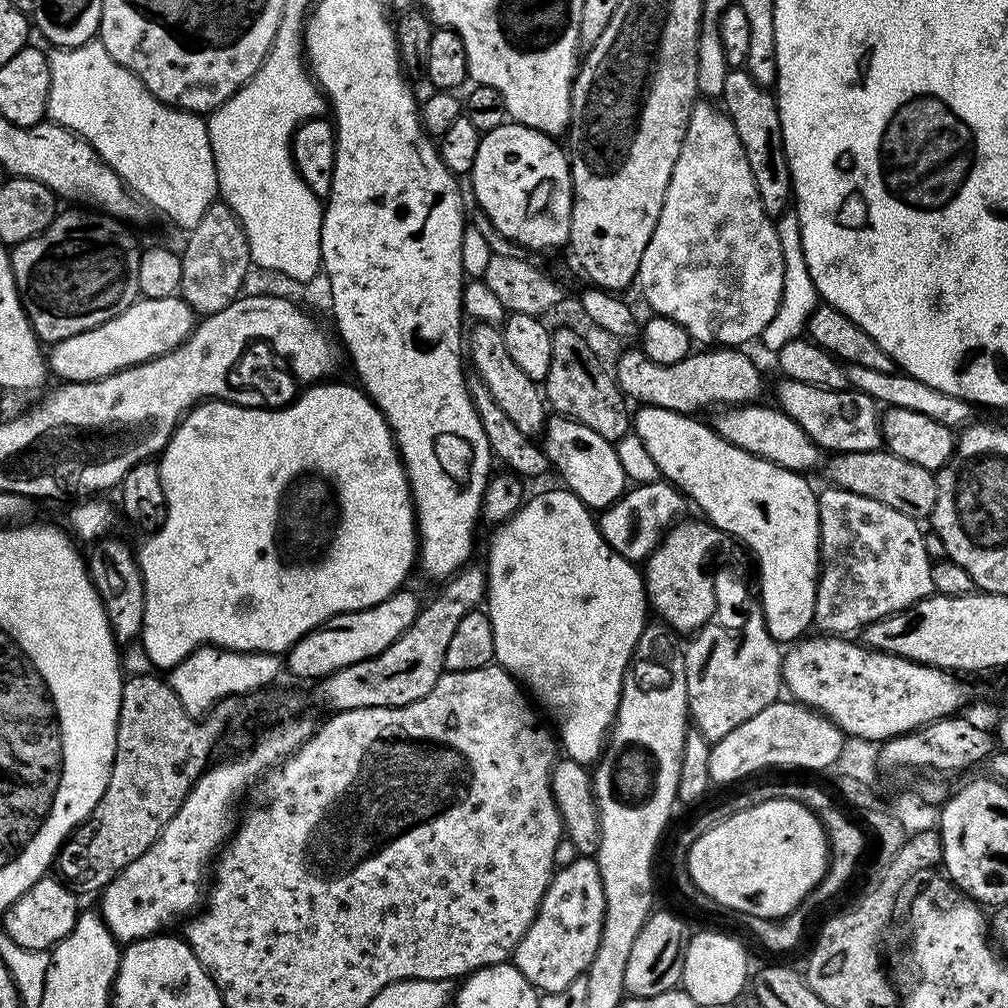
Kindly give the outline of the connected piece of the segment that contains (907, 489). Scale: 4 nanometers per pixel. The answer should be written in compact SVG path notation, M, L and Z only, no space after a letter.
M880 448L865 452L838 452L829 460L832 461L828 464L827 483L831 487L862 494L862 498L874 498L874 502L882 502L882 506L890 506L890 510L898 510L898 514L906 514L917 522L931 517L938 498L938 486L930 470L914 466L914 462L906 462L906 458L898 458L898 454Z

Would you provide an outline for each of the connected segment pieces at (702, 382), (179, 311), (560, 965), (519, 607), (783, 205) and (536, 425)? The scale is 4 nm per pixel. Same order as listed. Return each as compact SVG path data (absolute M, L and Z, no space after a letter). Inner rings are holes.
M628 346L616 360L614 379L629 401L640 406L674 410L685 414L700 414L711 404L743 406L759 401L764 392L764 376L750 357L736 346L716 346L711 350L696 350L682 362L663 364L650 362L639 347Z
M179 295L153 300L138 298L122 314L82 334L74 334L58 344L51 345L46 363L64 382L101 380L104 376L153 360L174 350L191 334L193 327L192 307L180 299Z
M591 856L573 859L553 871L538 914L514 953L516 969L544 994L566 990L574 978L585 975L602 938L604 887L600 871Z
M563 486L552 488L549 492L540 492L537 496L529 495L520 505L520 509L499 525L495 531L496 533L492 536L492 545L488 548L488 564L486 563L486 611L490 618L490 626L494 626L495 663L507 670L517 682L523 685L534 700L534 695L536 695L535 703L545 713L548 711L556 719L558 744L563 755L578 764L595 765L601 752L604 751L606 737L612 723L616 720L616 711L620 705L620 695L624 685L624 674L634 659L634 653L640 644L640 635L650 616L648 593L641 569L616 553L605 542L593 513L573 492L569 492Z
M732 70L726 78L722 107L734 122L734 130L738 130L738 138L746 150L746 162L750 162L750 174L754 174L754 186L758 186L758 198L762 198L766 214L773 218L785 215L794 197L775 95L769 89L758 86L747 70Z
M477 323L470 336L470 352L468 354L471 365L476 368L475 375L490 390L490 398L498 402L498 407L518 426L522 434L536 438L545 430L550 417L550 409L541 385L535 380L526 378L526 374L515 365L513 358L506 351L503 331L493 324ZM472 358L472 360L471 360Z

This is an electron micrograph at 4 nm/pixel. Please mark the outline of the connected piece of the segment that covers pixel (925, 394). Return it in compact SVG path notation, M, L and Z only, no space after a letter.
M849 364L845 367L844 373L848 379L849 389L866 394L884 408L914 410L917 414L926 414L926 418L934 418L934 422L942 422L942 426L953 430L963 430L973 423L974 406L970 401L942 394L942 390L934 390L934 386L926 386L926 382L918 382L918 378L908 376L902 371L883 372L867 366Z

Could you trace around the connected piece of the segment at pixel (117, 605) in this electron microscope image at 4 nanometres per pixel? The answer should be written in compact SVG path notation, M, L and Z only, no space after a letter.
M101 539L91 545L92 553L87 553L86 563L94 586L102 598L106 618L116 636L116 643L127 646L137 639L136 635L146 628L146 602L144 601L144 579L140 573L140 564L136 561L136 552L124 540Z

